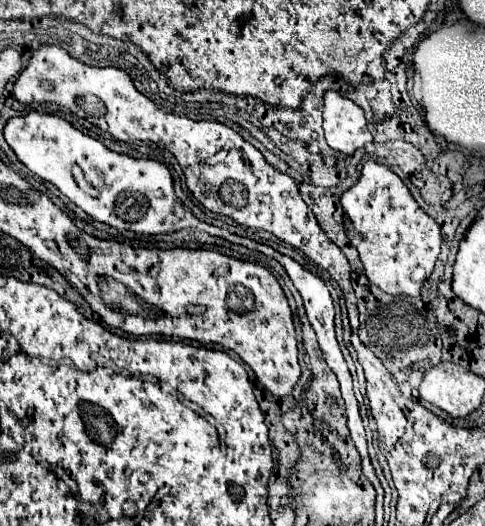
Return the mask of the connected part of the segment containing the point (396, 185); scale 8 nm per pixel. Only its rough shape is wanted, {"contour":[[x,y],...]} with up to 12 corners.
{"contour":[[385,165],[341,195],[367,279],[419,297],[441,231]]}

